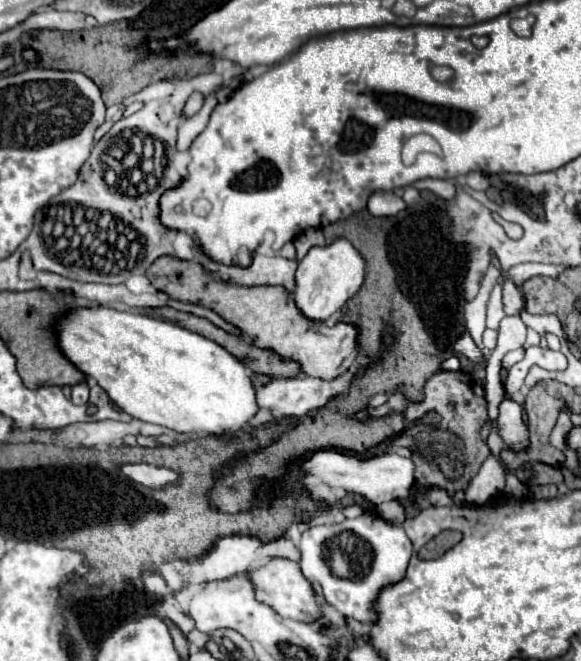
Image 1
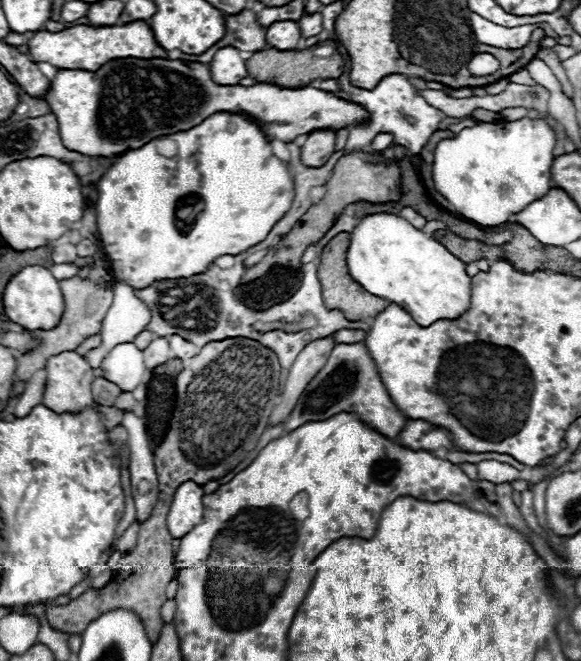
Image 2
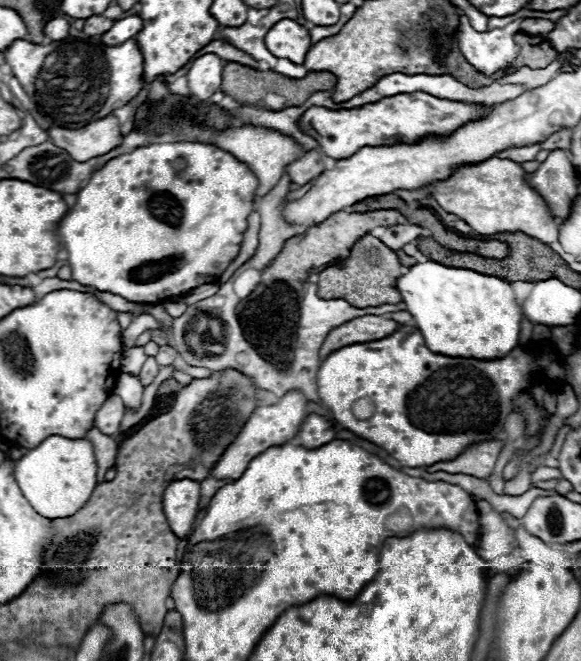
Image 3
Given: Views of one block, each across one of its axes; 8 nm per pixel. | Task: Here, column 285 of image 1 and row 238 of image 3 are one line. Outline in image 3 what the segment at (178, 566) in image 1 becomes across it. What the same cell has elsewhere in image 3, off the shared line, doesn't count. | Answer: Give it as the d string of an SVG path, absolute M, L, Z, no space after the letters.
M488 158L480 164L462 166L450 178L432 182L430 188L432 196L446 212L470 222L478 234L524 232L544 244L552 244L558 240L558 222L550 214L544 198L534 188L530 188L524 176L526 172L518 162Z

